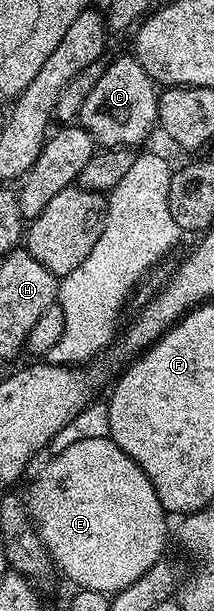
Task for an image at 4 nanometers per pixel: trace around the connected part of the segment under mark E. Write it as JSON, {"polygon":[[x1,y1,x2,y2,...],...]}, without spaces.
{"polygon":[[82,436,62,448,46,464,46,469,38,476,34,484,34,493,28,499,28,508,32,513,33,523,39,536,50,551,54,567,78,584,79,589,87,588,113,594,132,586,136,578,144,575,153,564,163,559,162,551,166,548,166,519,168,513,163,508,152,482,116,446,109,436,90,438]]}

